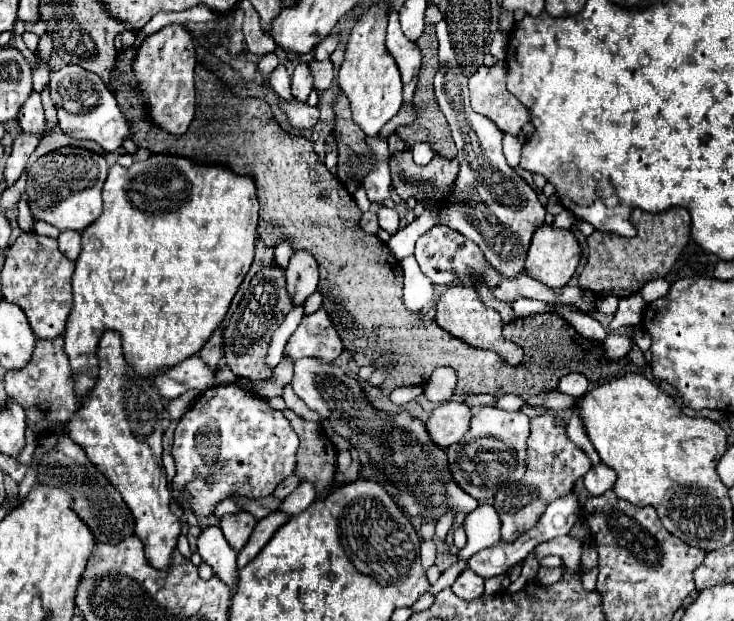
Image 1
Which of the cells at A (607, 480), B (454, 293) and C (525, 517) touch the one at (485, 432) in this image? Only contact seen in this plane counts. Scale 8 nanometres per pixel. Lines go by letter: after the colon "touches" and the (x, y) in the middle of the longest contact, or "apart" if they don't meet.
A: apart
B: apart
C: touches (525, 463)

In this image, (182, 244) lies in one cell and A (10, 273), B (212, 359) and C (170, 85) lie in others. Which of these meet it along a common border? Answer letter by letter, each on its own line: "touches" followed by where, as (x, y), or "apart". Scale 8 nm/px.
A: touches (72, 298)
B: touches (207, 340)
C: apart

